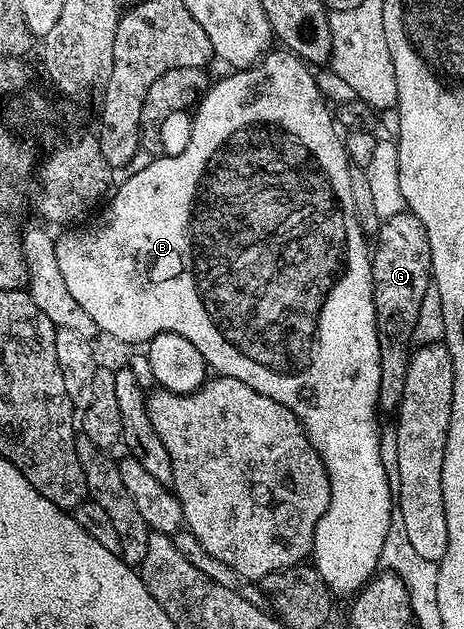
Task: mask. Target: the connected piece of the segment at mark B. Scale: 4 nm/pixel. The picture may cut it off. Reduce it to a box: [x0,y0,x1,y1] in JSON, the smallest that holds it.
[55,50,394,597]

